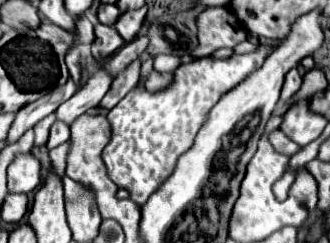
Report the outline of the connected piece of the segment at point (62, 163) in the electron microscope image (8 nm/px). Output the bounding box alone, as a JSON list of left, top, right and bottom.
[49,139,70,176]

